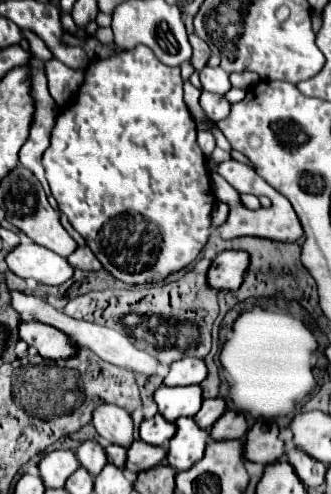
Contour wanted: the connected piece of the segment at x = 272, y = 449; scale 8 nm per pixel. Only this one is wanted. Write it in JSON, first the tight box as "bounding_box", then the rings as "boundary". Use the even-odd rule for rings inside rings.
{"bounding_box":[243,421,283,465],"boundary":[[[269,421],[255,423],[245,435],[243,457],[261,465],[273,463],[283,455],[283,441],[279,441],[279,427]]]}

